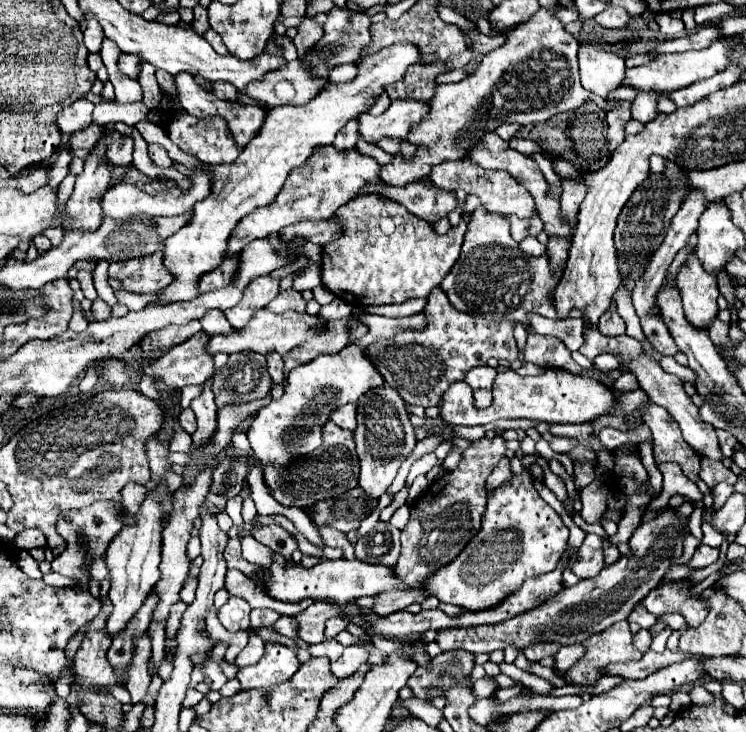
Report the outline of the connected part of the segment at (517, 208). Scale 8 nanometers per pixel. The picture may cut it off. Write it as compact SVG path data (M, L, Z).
M458 160L458 162L444 162L432 168L430 172L432 182L438 188L444 190L466 190L468 194L476 194L482 202L482 206L492 212L492 214L516 214L518 218L530 218L534 214L534 200L530 196L530 192L516 184L516 180L512 180L512 176L508 176L506 172L494 172L494 170L484 170L478 164L474 164L472 160Z

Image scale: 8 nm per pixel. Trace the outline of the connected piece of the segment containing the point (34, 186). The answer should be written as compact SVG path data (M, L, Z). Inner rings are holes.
M34 168L32 172L28 172L26 176L14 176L12 178L12 188L18 188L26 194L38 190L40 186L46 186L50 182L50 176L48 176L48 168Z

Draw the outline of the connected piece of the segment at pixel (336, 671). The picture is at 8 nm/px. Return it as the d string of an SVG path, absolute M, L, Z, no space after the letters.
M348 646L344 650L344 654L330 662L330 668L332 668L332 674L338 676L338 680L354 674L358 670L360 664L364 664L368 660L368 652L362 648L362 646Z

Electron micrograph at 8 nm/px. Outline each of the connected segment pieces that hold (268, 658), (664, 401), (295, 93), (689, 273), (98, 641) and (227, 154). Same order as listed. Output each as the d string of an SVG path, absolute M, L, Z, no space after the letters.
M264 642L264 648L264 656L254 666L244 666L238 670L236 678L240 680L242 690L282 684L292 678L300 666L296 652L278 642Z
M640 354L640 356L634 358L634 360L624 360L622 364L628 368L628 372L632 372L632 374L638 378L638 384L640 384L642 390L648 394L648 398L650 398L654 404L664 406L664 408L670 412L670 416L680 424L682 434L684 434L684 440L686 440L694 450L698 450L698 452L700 452L702 456L706 456L706 458L722 460L722 452L720 452L718 440L716 440L716 430L714 430L710 424L704 424L704 422L702 422L702 418L700 418L700 414L698 414L698 408L692 404L690 396L684 392L684 386L682 386L682 382L680 382L680 378L676 378L676 376L672 376L672 374L666 374L666 372L660 368L660 364L658 364L652 356L648 356L648 354Z
M300 60L286 62L284 68L276 72L268 72L264 80L254 80L248 88L238 90L238 96L252 96L260 104L274 106L300 106L306 104L324 88L328 80L312 78L310 68L304 66Z
M694 252L686 258L684 268L680 268L676 284L682 294L684 314L688 322L692 322L696 328L708 328L710 320L718 314L716 298L720 296L720 292L716 278L710 272L704 272Z
M104 600L100 614L86 626L84 640L74 656L74 676L78 684L84 684L84 688L104 690L106 686L110 688L118 684L106 658L112 644L112 638L104 636L104 620L108 620L108 612L112 612L112 604Z
M182 114L170 120L168 136L180 150L192 154L204 164L230 164L234 156L242 152L220 116L194 118Z

